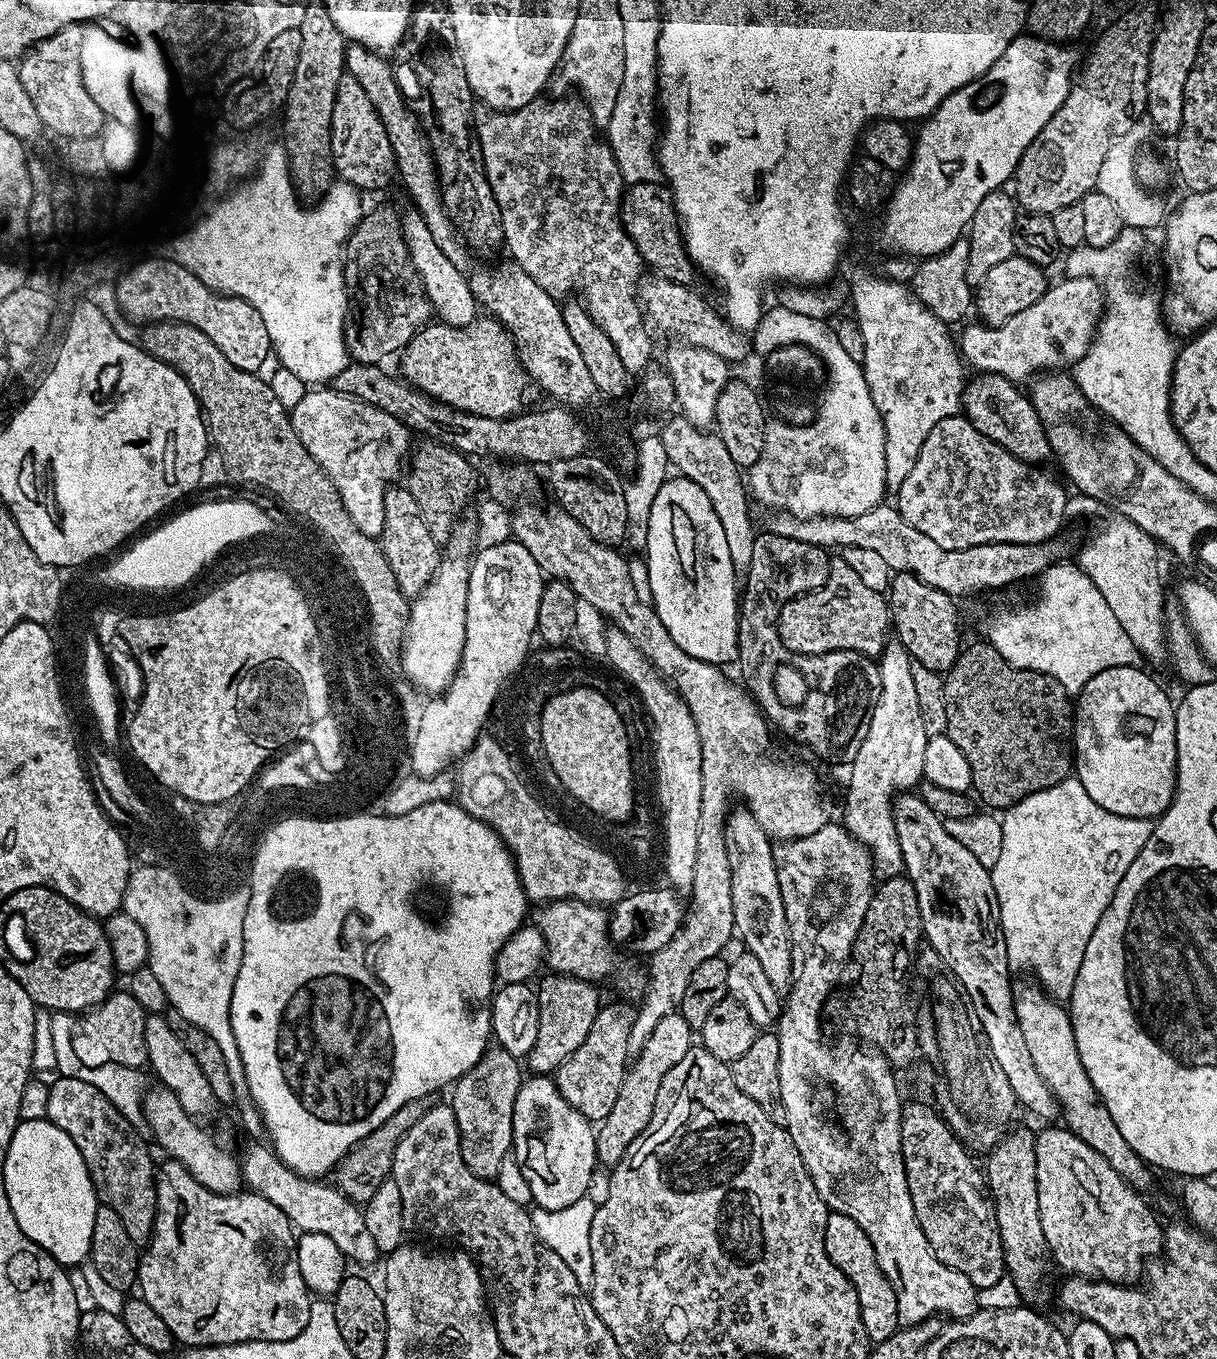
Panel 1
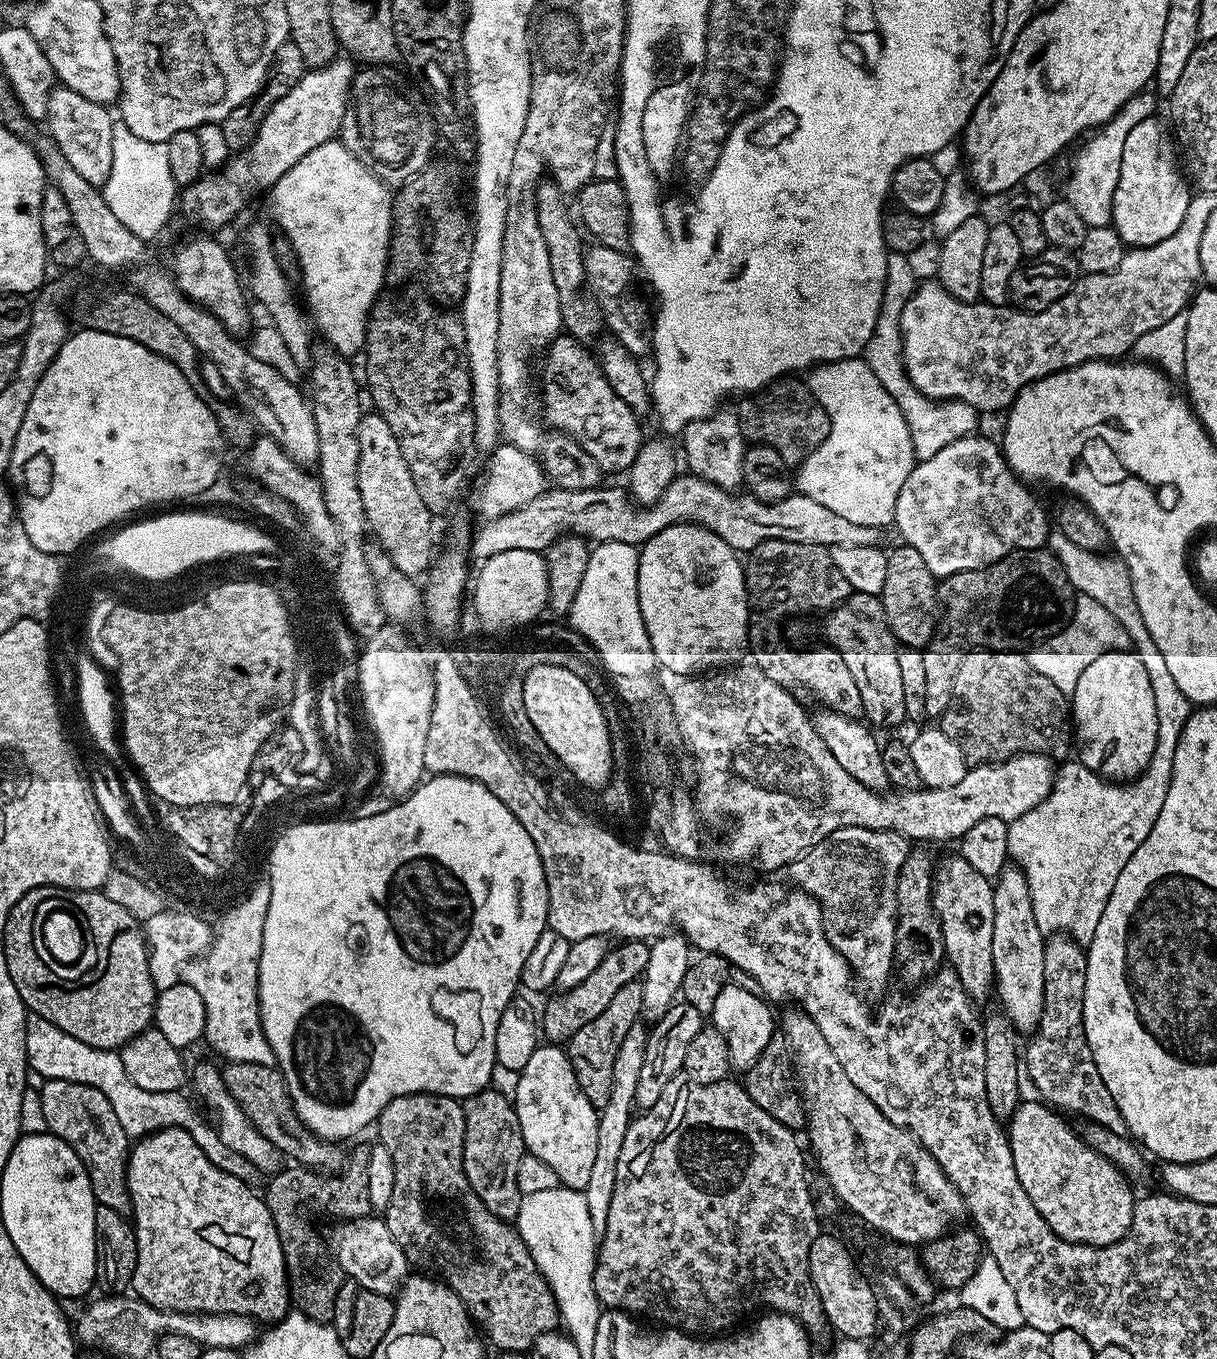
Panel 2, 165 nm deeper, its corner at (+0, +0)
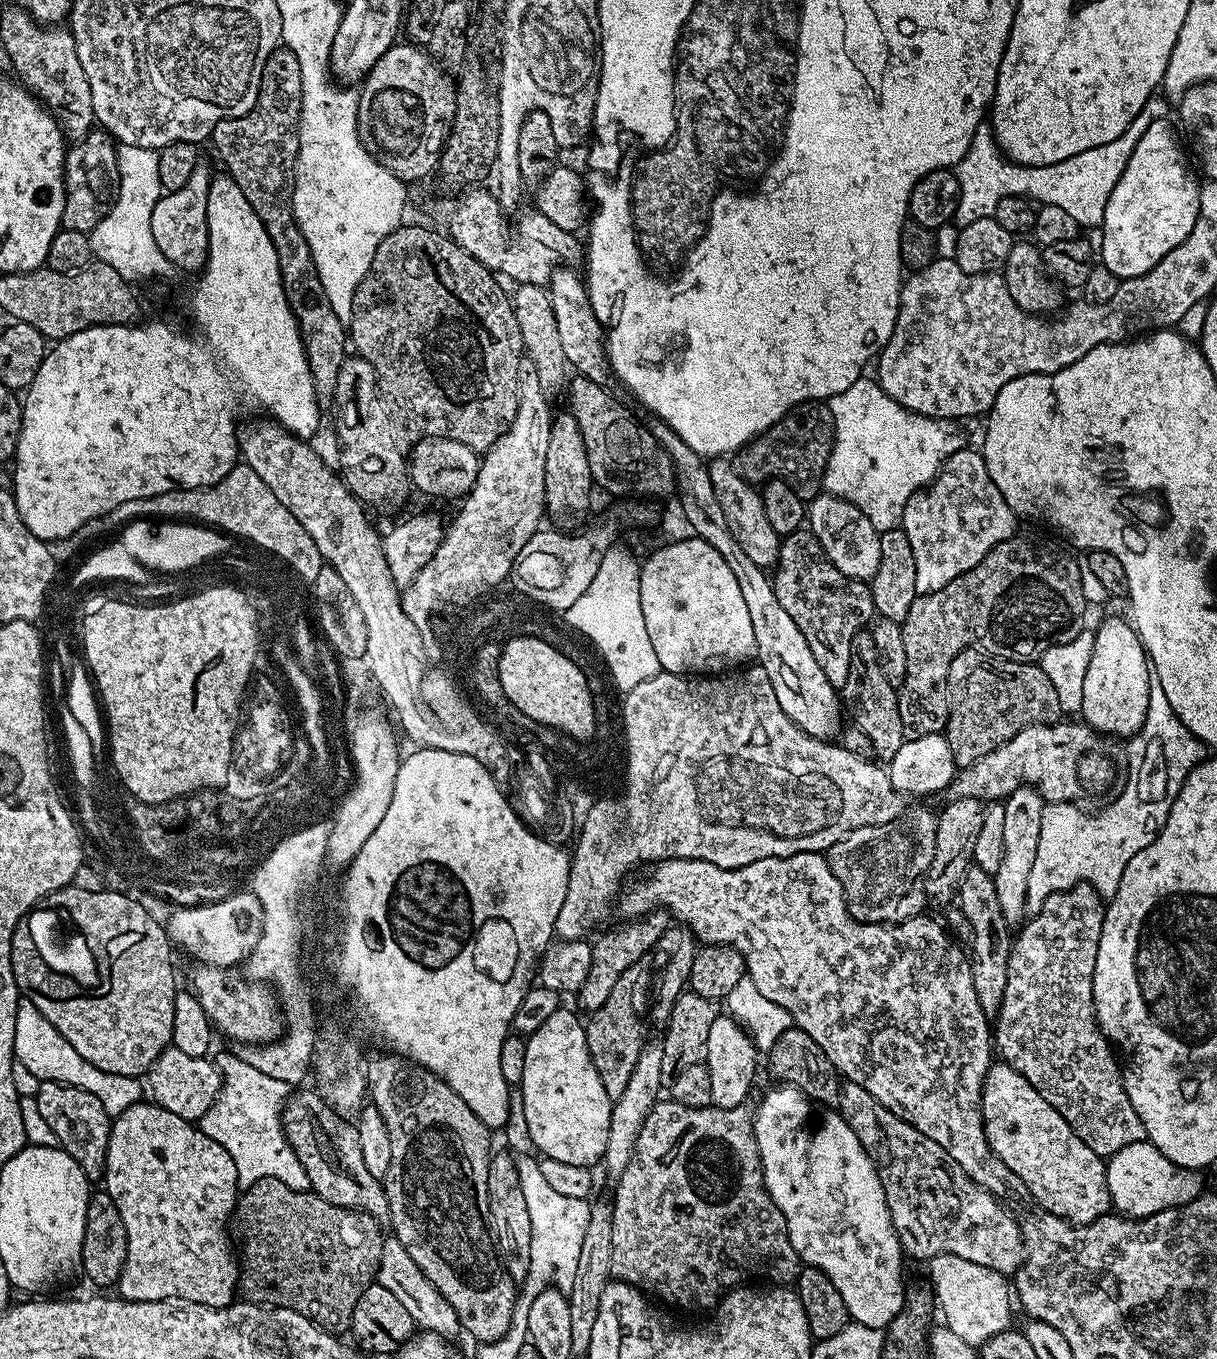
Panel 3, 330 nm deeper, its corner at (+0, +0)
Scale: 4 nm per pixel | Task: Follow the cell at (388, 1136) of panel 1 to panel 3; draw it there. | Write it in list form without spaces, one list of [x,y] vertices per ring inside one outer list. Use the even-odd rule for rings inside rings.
[[[262,1178],[261,1181],[254,1182],[250,1187],[243,1189],[243,1191],[239,1193],[236,1202],[234,1232],[235,1235],[236,1232],[240,1235],[240,1244],[238,1240],[238,1263],[240,1265],[239,1295],[249,1304],[263,1304],[274,1308],[294,1310],[298,1314],[310,1318],[310,1322],[314,1322],[320,1328],[324,1328],[333,1334],[347,1333],[352,1327],[354,1306],[358,1306],[358,1298],[362,1298],[362,1290],[366,1290],[374,1283],[376,1272],[380,1269],[380,1260],[384,1257],[384,1241],[386,1236],[385,1233],[380,1233],[380,1228],[382,1228],[381,1221],[376,1220],[370,1214],[355,1212],[353,1208],[334,1206],[330,1202],[323,1200],[322,1197],[317,1196],[316,1193],[311,1190],[295,1192],[290,1189],[289,1186],[286,1186],[284,1182],[279,1181],[278,1178]]]

